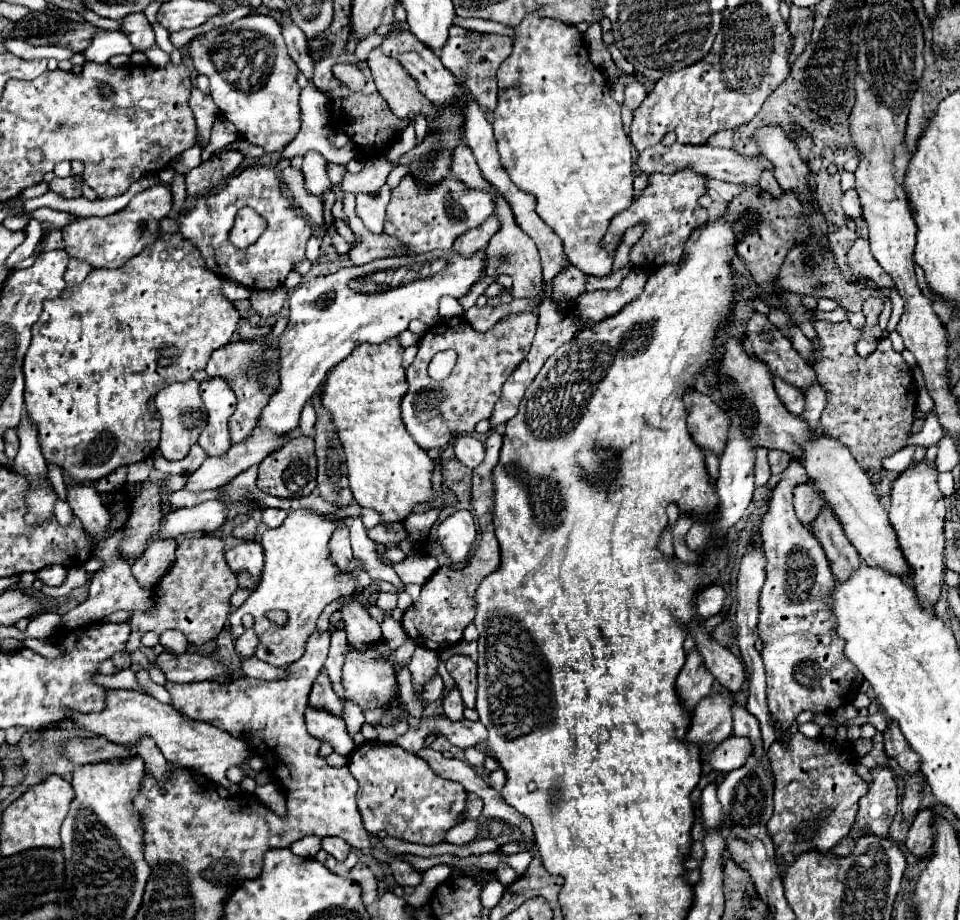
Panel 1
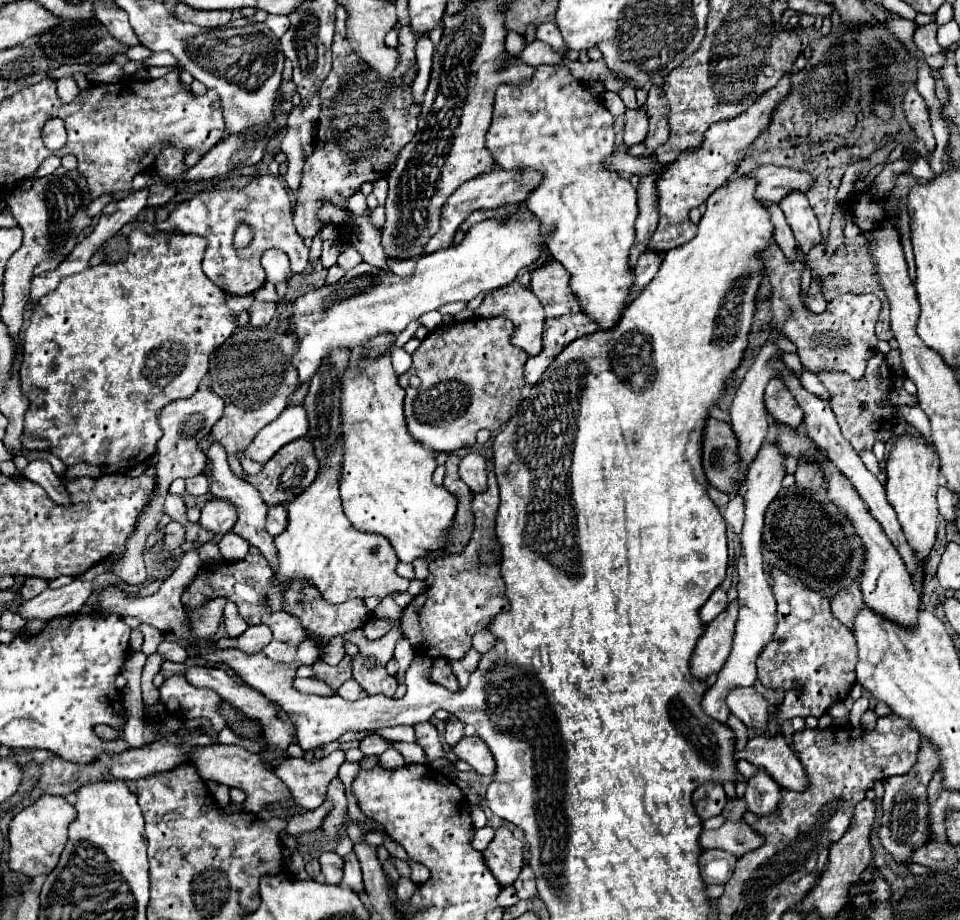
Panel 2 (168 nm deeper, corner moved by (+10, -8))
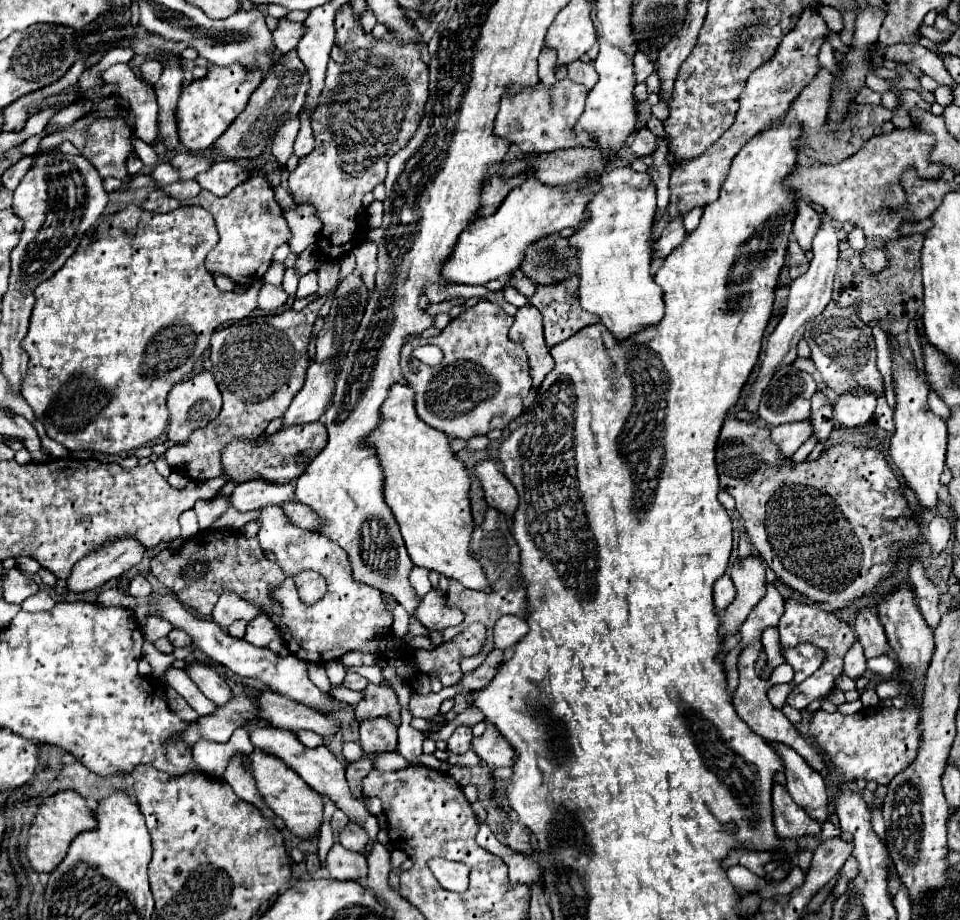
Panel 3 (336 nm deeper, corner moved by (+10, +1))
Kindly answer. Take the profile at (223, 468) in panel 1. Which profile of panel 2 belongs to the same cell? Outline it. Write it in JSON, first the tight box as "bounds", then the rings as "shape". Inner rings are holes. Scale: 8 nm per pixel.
{"bounds":[240,404,308,464],"shape":[[[304,404],[286,406],[278,420],[274,420],[272,424],[258,432],[254,442],[246,448],[246,452],[240,454],[240,458],[252,458],[260,464],[266,464],[284,444],[302,438],[306,434],[308,434],[308,416]]]}

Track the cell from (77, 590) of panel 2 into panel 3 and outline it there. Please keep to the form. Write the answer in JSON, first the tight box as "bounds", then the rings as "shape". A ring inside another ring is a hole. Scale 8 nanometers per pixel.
{"bounds":[66,539,144,593],"shape":[[[116,539],[104,549],[78,561],[66,579],[66,589],[72,593],[84,593],[102,587],[108,579],[120,577],[140,563],[142,553],[144,547],[136,539]]]}

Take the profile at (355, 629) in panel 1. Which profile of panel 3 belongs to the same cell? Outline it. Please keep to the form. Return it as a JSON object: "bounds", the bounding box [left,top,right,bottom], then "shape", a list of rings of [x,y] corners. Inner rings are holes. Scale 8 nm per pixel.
{"bounds":[354,683,400,723],"shape":[[[370,683],[362,693],[364,693],[364,699],[354,709],[356,723],[362,723],[370,717],[382,717],[382,715],[390,715],[396,723],[400,723],[398,699],[394,689],[388,683],[382,683],[382,685]]]}

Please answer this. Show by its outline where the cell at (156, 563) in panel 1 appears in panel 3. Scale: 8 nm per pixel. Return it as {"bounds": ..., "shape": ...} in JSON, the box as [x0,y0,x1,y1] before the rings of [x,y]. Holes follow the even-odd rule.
{"bounds":[194,497,230,529],"shape":[[[214,497],[210,501],[204,501],[204,499],[196,501],[194,511],[198,515],[199,527],[208,529],[214,523],[214,519],[218,519],[228,507],[230,507],[228,497]]]}

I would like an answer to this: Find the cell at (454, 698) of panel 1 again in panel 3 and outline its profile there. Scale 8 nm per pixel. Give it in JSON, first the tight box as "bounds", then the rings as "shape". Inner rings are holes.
{"bounds":[446,725,472,753],"shape":[[[458,725],[456,731],[452,733],[452,737],[446,741],[448,751],[466,753],[470,749],[470,741],[472,741],[472,729],[468,725]]]}

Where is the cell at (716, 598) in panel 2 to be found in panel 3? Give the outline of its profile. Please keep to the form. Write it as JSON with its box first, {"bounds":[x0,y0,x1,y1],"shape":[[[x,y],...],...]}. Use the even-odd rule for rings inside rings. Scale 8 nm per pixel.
{"bounds":[714,575,736,613],"shape":[[[722,575],[716,583],[714,583],[714,607],[718,613],[722,613],[734,599],[736,595],[736,589],[734,589],[734,583],[730,579],[730,575]]]}

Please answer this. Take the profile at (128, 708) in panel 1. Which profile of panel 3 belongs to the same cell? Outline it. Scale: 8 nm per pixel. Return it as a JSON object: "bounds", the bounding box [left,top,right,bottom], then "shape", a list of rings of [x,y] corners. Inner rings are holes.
{"bounds":[244,749,322,837],"shape":[[[254,749],[250,755],[244,757],[244,767],[252,773],[256,787],[258,787],[258,793],[264,799],[266,807],[270,807],[280,819],[284,819],[286,827],[294,835],[310,837],[320,829],[320,825],[322,825],[322,799],[320,799],[320,795],[314,793],[314,789],[310,789],[306,785],[306,781],[302,781],[302,777],[298,777],[298,773],[292,771],[284,761],[278,761],[278,757]]]}

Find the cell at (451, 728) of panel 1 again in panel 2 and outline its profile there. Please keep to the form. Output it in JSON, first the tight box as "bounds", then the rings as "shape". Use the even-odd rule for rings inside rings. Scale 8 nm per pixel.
{"bounds":[452,736,496,776],"shape":[[[478,736],[464,738],[462,742],[458,742],[458,746],[452,748],[452,752],[460,760],[468,762],[474,768],[474,772],[478,772],[482,776],[492,776],[496,772],[496,762],[494,762],[492,752]]]}

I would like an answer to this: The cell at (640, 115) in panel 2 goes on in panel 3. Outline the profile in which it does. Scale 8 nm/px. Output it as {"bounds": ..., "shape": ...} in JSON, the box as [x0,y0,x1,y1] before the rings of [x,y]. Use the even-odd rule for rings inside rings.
{"bounds":[630,127,656,157],"shape":[[[640,127],[638,131],[634,131],[632,141],[630,141],[630,149],[640,157],[640,155],[650,155],[656,149],[656,137],[654,133],[650,133],[648,127]]]}

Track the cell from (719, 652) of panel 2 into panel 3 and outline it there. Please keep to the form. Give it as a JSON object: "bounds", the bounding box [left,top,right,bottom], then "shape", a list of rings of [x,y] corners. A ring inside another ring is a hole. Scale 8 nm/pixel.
{"bounds":[720,557,766,633],"shape":[[[746,557],[742,561],[736,561],[730,567],[730,577],[736,587],[736,597],[734,597],[732,605],[724,611],[724,619],[720,625],[720,629],[724,633],[736,633],[740,629],[742,621],[748,617],[750,609],[766,593],[764,565],[758,559]]]}

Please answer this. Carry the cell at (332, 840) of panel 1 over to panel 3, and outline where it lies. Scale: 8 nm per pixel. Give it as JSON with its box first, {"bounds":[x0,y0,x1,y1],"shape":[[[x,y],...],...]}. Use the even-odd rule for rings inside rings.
{"bounds":[326,843,366,879],"shape":[[[334,843],[326,857],[326,869],[332,879],[360,879],[366,877],[366,857],[344,849],[340,843]]]}

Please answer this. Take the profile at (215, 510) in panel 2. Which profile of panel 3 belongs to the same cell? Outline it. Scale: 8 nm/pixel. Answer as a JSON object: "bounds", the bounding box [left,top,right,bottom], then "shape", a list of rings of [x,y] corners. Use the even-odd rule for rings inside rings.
{"bounds":[230,481,296,511],"shape":[[[268,481],[238,483],[230,495],[230,507],[238,511],[254,511],[260,505],[282,505],[286,501],[296,501],[294,485],[274,485]]]}

